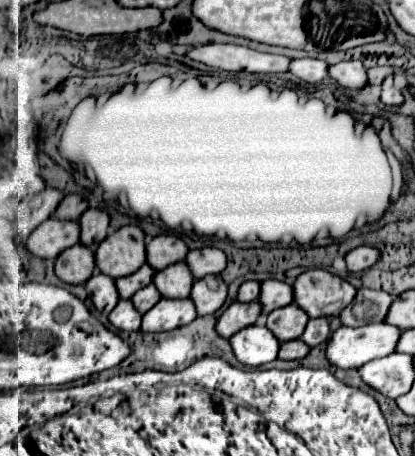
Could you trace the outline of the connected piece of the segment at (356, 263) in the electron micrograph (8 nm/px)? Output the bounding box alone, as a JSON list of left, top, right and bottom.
[346,247,380,273]

